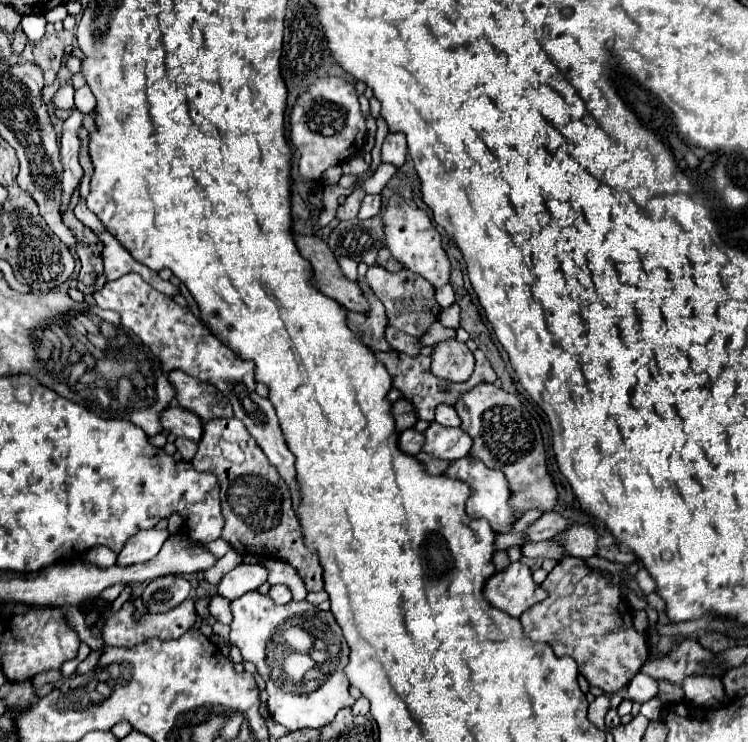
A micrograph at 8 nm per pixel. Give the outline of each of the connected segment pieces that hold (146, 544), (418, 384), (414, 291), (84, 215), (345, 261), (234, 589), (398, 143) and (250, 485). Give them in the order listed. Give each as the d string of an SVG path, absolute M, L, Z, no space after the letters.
M141 530L133 538L127 540L125 548L117 556L117 566L133 566L139 562L151 560L159 554L165 538L169 536L167 530Z
M397 350L393 352L375 352L377 358L385 364L385 368L393 374L393 388L401 390L403 396L407 400L413 402L415 410L417 410L417 416L421 420L427 420L427 422L433 422L435 418L435 408L439 404L449 404L449 406L455 406L455 402L459 400L461 394L465 394L467 390L475 388L477 384L483 384L483 382L495 382L495 372L489 364L489 360L485 358L485 354L481 350L475 352L475 372L471 374L469 380L465 382L451 382L451 380L443 380L443 378L437 378L435 374L431 374L431 358L429 356L417 356L417 358L411 358L407 354L401 354Z
M371 266L367 270L365 282L373 290L373 294L385 304L389 324L395 326L397 330L403 330L415 338L421 338L429 330L429 326L437 322L441 306L435 300L433 286L429 286L429 282L425 282L425 278L421 278L419 274L413 274L409 270L387 272L387 270L379 270L379 266Z
M83 198L77 202L77 206L75 206L73 214L75 214L75 216L77 216L85 226L89 226L91 230L95 230L95 232L103 232L103 230L105 230L105 228L101 226L101 222L95 218L95 214L87 208L87 204L85 204L85 200L83 200Z
M341 256L339 258L339 266L343 270L343 274L349 278L349 280L357 280L357 262L347 258L347 256Z
M239 564L217 584L217 594L235 600L249 590L257 590L267 580L267 570L261 564Z
M397 132L397 134L387 134L383 148L381 148L381 162L393 164L395 168L403 166L407 156L407 140L405 134Z
M215 418L213 422L207 422L203 426L203 438L199 440L199 448L197 448L197 454L193 456L191 464L195 470L201 470L201 472L209 470L209 472L217 474L219 484L221 484L221 506L223 506L223 514L225 514L223 538L229 540L231 546L241 556L263 556L263 558L283 560L297 570L297 574L301 576L301 580L305 582L309 592L323 590L323 570L321 570L319 558L313 554L313 550L309 550L303 544L299 520L291 508L289 486L285 484L285 480L281 480L277 468L271 466L271 462L265 458L265 452L257 446L257 442L251 438L251 434L247 432L247 428L241 420Z

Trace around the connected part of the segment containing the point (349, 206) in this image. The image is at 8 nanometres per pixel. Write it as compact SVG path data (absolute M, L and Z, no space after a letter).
M361 188L353 190L353 194L347 198L347 202L339 206L339 210L337 210L337 220L351 220L351 218L357 218L363 198L365 198L365 192L363 192Z

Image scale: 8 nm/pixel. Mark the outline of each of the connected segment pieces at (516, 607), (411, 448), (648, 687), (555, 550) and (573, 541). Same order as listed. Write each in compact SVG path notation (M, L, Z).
M513 562L507 570L489 578L483 594L495 608L517 618L547 598L547 592L533 582L529 566L523 562Z
M405 430L401 432L401 438L399 438L399 448L407 454L419 454L421 452L421 446L425 442L425 434L423 432L417 432L417 430Z
M639 672L629 684L627 684L627 698L633 700L633 702L649 702L651 698L657 696L657 680Z
M543 540L543 542L529 542L523 546L523 556L525 558L551 558L551 560L561 560L567 554L563 552L561 544L555 540Z
M573 524L569 530L559 534L557 540L563 540L569 556L591 558L597 554L597 532L587 524Z

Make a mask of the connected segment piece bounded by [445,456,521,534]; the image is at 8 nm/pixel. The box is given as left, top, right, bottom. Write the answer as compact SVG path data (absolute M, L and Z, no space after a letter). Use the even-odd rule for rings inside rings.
M465 456L461 460L455 460L445 474L459 478L459 480L463 480L465 484L469 484L473 488L473 494L469 496L469 502L467 502L467 514L471 518L485 518L485 520L489 520L489 524L493 526L493 530L497 534L509 532L511 526L521 518L517 514L517 510L509 504L509 498L511 498L513 492L511 492L509 482L507 482L505 474L501 470L491 470L491 468L483 466L481 460L477 460L473 456Z

